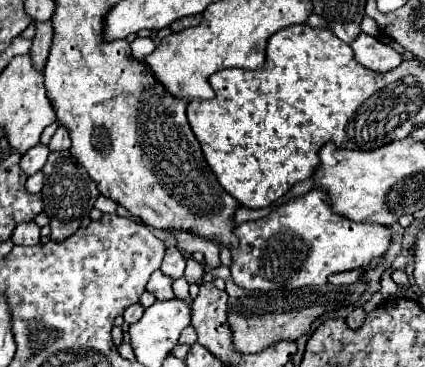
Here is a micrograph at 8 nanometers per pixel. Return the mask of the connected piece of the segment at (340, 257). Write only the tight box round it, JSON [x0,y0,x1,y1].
[231,189,391,291]

